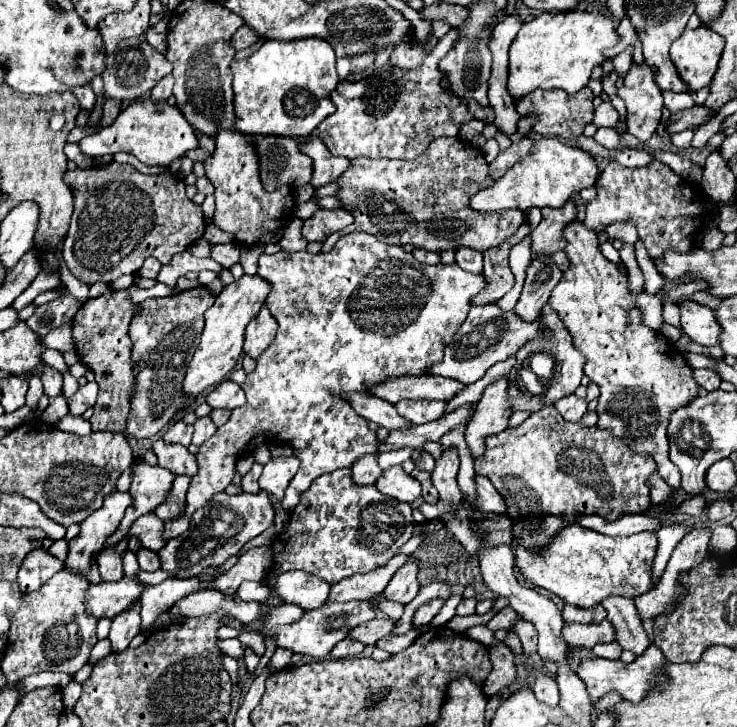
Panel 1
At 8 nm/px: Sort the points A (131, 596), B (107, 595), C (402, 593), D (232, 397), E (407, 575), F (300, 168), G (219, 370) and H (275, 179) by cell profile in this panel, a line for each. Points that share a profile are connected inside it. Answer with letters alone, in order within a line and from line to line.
A B
C E
D
F H
G

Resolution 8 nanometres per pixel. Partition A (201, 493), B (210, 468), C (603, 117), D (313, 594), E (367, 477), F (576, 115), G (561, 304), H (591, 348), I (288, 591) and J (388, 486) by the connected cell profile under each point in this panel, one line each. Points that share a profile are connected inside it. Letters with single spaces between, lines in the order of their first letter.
A B
C
D I
E
F
G H
J

